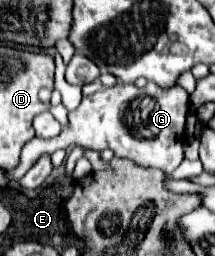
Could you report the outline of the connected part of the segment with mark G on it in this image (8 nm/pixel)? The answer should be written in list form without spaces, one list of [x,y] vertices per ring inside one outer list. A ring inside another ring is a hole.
[[[118,83],[86,95],[80,107],[68,115],[70,127],[66,135],[72,137],[74,145],[94,151],[112,149],[116,157],[126,157],[142,167],[156,167],[170,175],[184,159],[184,121],[190,111],[188,97],[182,87],[160,89],[156,83],[148,83],[144,89],[138,89],[136,85]]]

